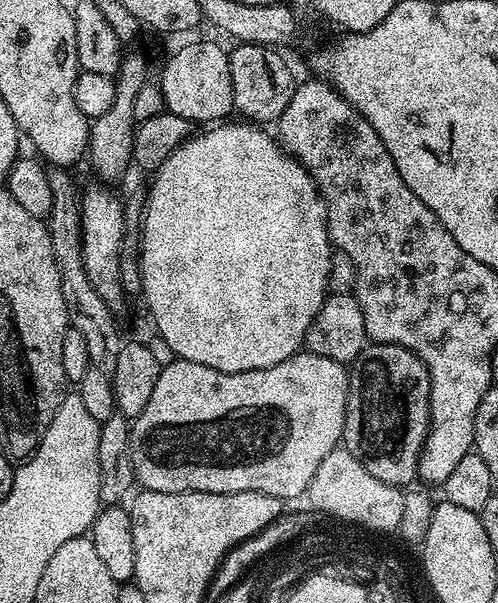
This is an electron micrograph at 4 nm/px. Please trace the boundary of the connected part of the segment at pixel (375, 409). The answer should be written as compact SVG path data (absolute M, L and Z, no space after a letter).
M368 343L362 354L353 361L350 369L351 389L347 399L347 413L343 427L342 443L348 452L373 474L373 478L381 478L381 482L392 483L396 486L411 486L417 480L417 465L420 449L407 445L407 419L411 416L411 428L422 433L431 418L431 376L421 362L419 356L413 355L405 346L396 344Z

